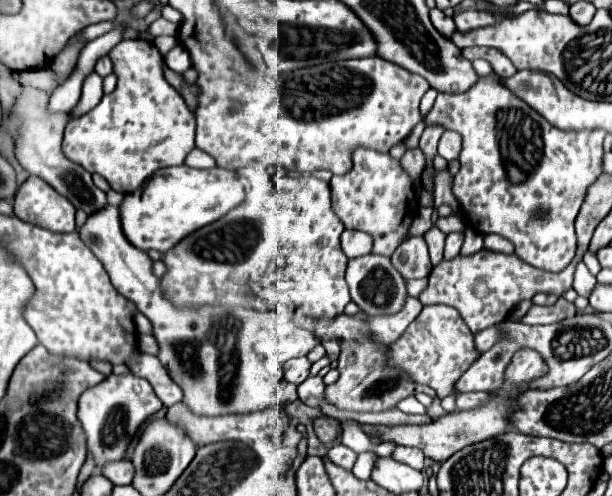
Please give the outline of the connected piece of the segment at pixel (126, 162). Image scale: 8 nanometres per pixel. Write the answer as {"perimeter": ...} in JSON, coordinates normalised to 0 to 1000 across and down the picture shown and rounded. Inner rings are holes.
{"perimeter":[[[221,77],[198,81],[181,101],[181,121],[188,129],[191,177],[181,190],[172,190],[165,202],[165,218],[152,218],[139,234],[126,238],[126,246],[113,246],[113,274],[103,278],[103,310],[136,335],[149,351],[168,355],[185,383],[198,391],[214,391],[234,375],[234,367],[266,335],[292,335],[302,327],[306,310],[319,298],[319,234],[302,210],[299,194],[276,173],[266,153],[266,113],[253,97],[250,85]]]}

